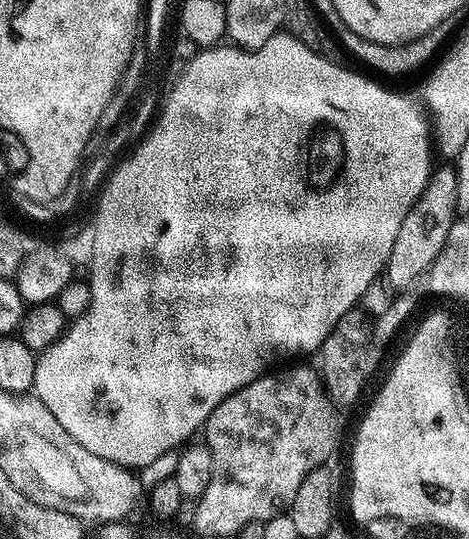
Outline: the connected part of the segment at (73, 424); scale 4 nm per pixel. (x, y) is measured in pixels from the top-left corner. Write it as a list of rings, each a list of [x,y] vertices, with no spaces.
[[[276,33],[265,41],[255,51],[245,51],[234,45],[216,45],[200,50],[192,54],[187,61],[186,67],[179,75],[176,83],[171,89],[171,103],[167,103],[167,111],[163,111],[163,123],[159,123],[159,131],[139,147],[138,155],[111,179],[111,187],[107,187],[107,195],[103,195],[103,215],[99,215],[99,247],[95,247],[95,261],[89,268],[89,282],[91,285],[92,306],[84,315],[80,315],[74,322],[72,329],[60,337],[56,343],[38,356],[38,373],[35,375],[34,394],[61,421],[65,433],[73,437],[73,441],[81,441],[89,453],[97,453],[97,457],[105,457],[105,461],[113,461],[119,467],[128,469],[140,469],[149,465],[151,461],[160,457],[163,453],[182,448],[184,444],[192,438],[191,434],[195,430],[202,428],[207,422],[207,418],[233,393],[245,389],[253,381],[257,381],[262,375],[268,374],[276,366],[278,359],[287,359],[290,355],[307,355],[310,351],[318,352],[325,340],[330,337],[340,326],[342,319],[350,313],[354,307],[358,308],[362,304],[365,293],[369,288],[376,286],[375,279],[384,274],[389,253],[393,253],[393,243],[397,241],[397,235],[401,233],[401,225],[405,221],[407,214],[414,209],[415,204],[423,198],[423,191],[427,184],[431,182],[433,166],[431,167],[431,151],[433,155],[433,127],[423,116],[424,108],[414,103],[407,95],[402,95],[399,91],[390,91],[387,87],[382,87],[379,83],[374,83],[371,79],[366,79],[363,75],[358,75],[355,71],[350,71],[347,67],[338,67],[337,64],[326,55],[318,55],[315,51],[310,51],[304,43],[300,43],[294,35],[290,33]]]

